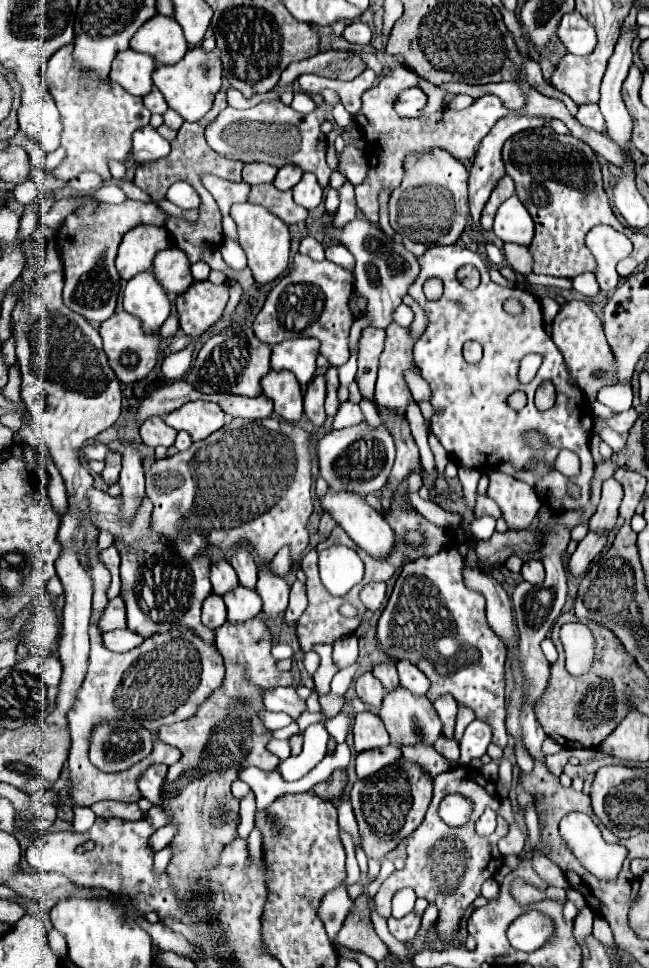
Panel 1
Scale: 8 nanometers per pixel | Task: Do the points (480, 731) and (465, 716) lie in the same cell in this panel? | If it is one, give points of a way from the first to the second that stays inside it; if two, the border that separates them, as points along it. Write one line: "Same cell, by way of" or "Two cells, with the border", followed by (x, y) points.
Two cells, with the border (458, 742), (462, 739), (463, 733), (466, 731), (466, 728), (475, 719)

